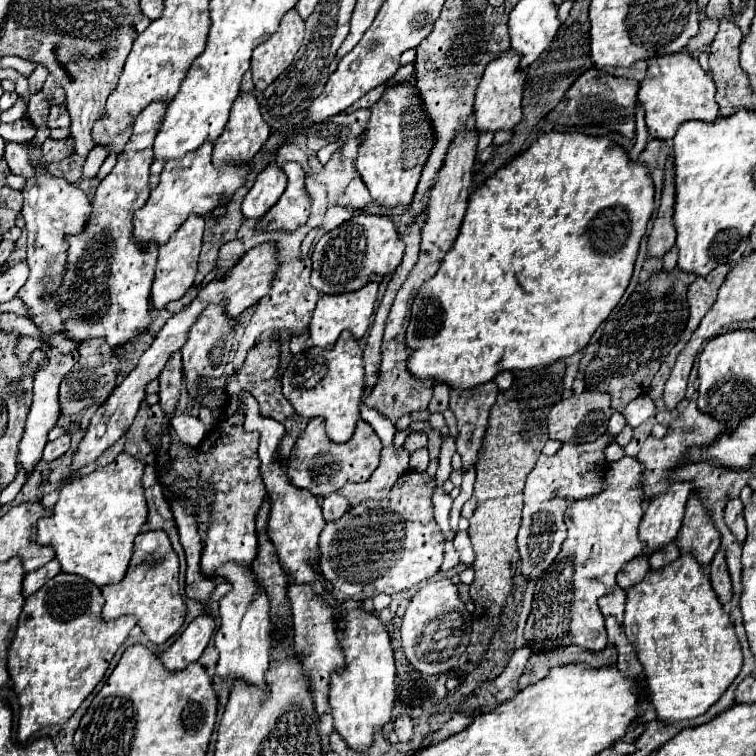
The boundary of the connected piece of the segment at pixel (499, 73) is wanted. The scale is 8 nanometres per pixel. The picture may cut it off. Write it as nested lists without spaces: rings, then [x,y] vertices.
[[[514,52],[502,54],[498,60],[492,60],[482,74],[482,80],[474,96],[474,126],[478,132],[498,132],[512,130],[522,120],[522,92],[524,92],[524,74],[514,72],[518,68],[518,56]]]

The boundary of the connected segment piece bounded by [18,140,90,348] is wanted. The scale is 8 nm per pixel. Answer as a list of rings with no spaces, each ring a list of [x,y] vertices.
[[[34,140],[22,142],[22,146],[28,152],[28,160],[34,168],[34,176],[26,178],[26,186],[22,188],[24,206],[22,216],[26,222],[28,232],[28,266],[30,276],[28,282],[20,288],[18,298],[30,308],[32,320],[42,332],[42,344],[48,346],[48,338],[56,332],[62,332],[62,316],[56,310],[56,304],[52,302],[52,296],[62,280],[64,262],[66,262],[66,234],[78,234],[82,232],[82,224],[86,222],[86,216],[90,214],[90,200],[88,196],[76,186],[70,184],[64,178],[58,178],[48,172],[46,164],[42,162],[42,146],[36,146]]]

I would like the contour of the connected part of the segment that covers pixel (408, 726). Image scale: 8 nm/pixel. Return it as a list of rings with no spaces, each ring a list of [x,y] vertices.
[[[400,716],[396,720],[396,734],[398,734],[400,742],[410,742],[412,740],[412,730],[414,730],[414,724],[408,716]]]

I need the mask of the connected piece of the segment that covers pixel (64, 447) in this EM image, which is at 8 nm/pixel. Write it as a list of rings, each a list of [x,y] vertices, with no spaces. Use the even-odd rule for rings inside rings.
[[[64,434],[64,436],[60,436],[60,438],[52,440],[52,442],[48,442],[46,448],[44,448],[42,462],[52,462],[52,460],[60,458],[62,454],[68,452],[68,448],[70,448],[70,436],[68,434]]]

